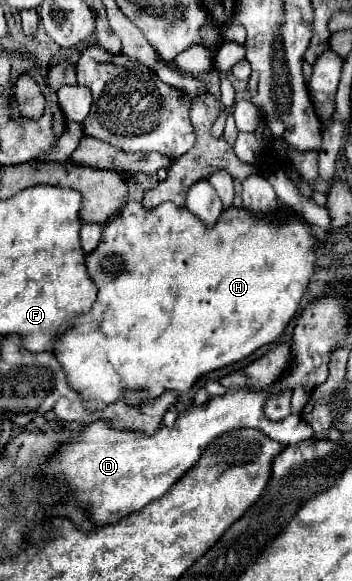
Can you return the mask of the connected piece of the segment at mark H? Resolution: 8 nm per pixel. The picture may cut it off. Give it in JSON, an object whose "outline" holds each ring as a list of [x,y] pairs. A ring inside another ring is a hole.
{"outline":[[[126,202],[124,210],[120,210],[120,214],[116,218],[112,218],[108,224],[102,226],[102,238],[100,244],[96,246],[94,254],[86,256],[86,266],[88,266],[88,274],[92,278],[92,282],[98,288],[98,298],[92,304],[88,314],[78,314],[70,320],[70,328],[66,332],[62,332],[54,342],[52,342],[52,352],[56,354],[56,358],[60,358],[60,364],[64,366],[64,372],[68,374],[68,382],[72,382],[72,390],[80,392],[84,400],[100,400],[102,404],[114,404],[118,400],[130,404],[130,406],[140,406],[142,404],[142,396],[140,394],[132,394],[126,398],[124,392],[132,390],[132,392],[148,392],[148,400],[158,398],[160,394],[164,394],[166,390],[176,390],[176,392],[188,392],[192,390],[192,386],[206,376],[208,372],[214,372],[218,368],[236,364],[244,358],[248,358],[252,352],[256,352],[260,346],[272,344],[276,342],[284,328],[288,326],[288,322],[294,318],[302,294],[308,286],[308,280],[314,272],[314,262],[316,262],[316,238],[310,234],[308,224],[300,222],[298,216],[290,216],[286,220],[286,224],[280,224],[280,218],[276,220],[268,220],[268,218],[256,218],[250,212],[246,212],[244,208],[230,208],[224,210],[218,224],[214,228],[206,228],[194,214],[190,214],[186,208],[178,208],[172,202],[164,202],[154,210],[144,208],[140,202]]]}

